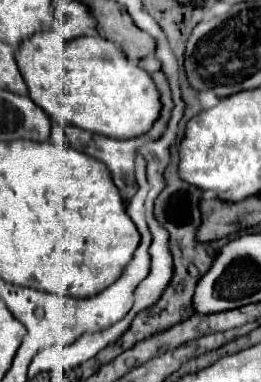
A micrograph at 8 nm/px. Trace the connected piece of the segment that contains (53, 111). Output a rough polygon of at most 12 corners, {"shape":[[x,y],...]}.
{"shape":[[82,36],[22,42],[34,104],[130,140],[162,112],[152,76]]}

